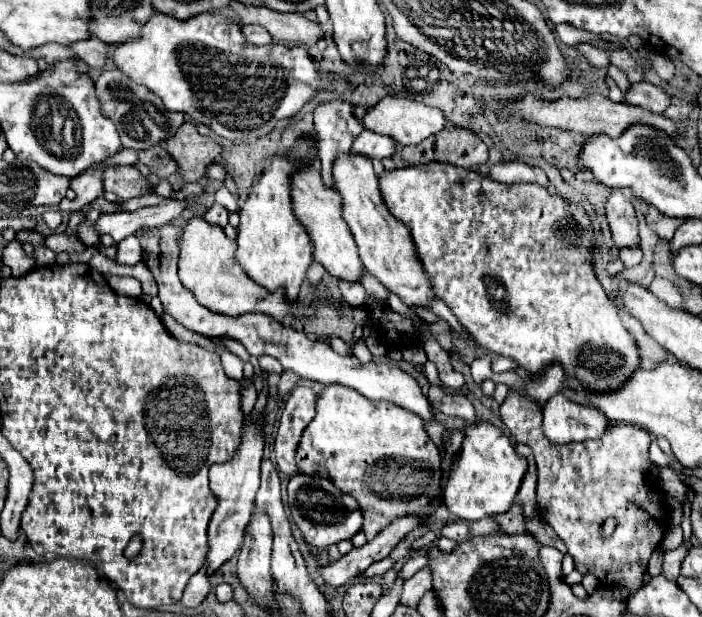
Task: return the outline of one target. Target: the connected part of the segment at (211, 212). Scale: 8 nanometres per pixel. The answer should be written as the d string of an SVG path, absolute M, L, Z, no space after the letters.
M215 204L213 208L209 208L207 210L207 214L203 216L209 224L213 224L213 226L221 226L221 228L225 228L227 226L227 218L229 218L229 212L223 208L223 206L219 206L219 204Z

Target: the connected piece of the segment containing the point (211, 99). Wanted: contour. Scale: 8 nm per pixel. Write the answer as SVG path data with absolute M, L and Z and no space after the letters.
M157 12L145 24L141 40L129 40L127 44L119 44L115 48L113 62L127 76L131 76L131 80L155 92L167 110L189 114L195 122L209 126L221 138L243 142L251 142L269 134L279 120L297 114L319 88L333 86L337 92L351 90L345 80L331 80L329 76L323 76L303 46L285 46L275 42L267 46L255 46L241 34L241 24L217 12L205 12L189 20L175 20L167 14Z

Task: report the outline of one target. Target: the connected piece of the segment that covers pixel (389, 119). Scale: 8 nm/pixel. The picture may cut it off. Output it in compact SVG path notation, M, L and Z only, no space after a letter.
M387 96L377 106L367 110L367 114L363 118L363 124L365 124L367 130L391 136L401 146L415 146L415 144L423 142L425 138L441 132L447 124L447 118L439 108L427 106L423 102L409 100L409 98L397 98L397 96Z

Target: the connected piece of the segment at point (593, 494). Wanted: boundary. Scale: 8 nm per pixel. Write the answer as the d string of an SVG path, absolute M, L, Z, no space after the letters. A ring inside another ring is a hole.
M509 392L501 404L501 420L517 442L533 448L539 470L539 514L565 542L575 560L575 570L595 574L601 584L627 584L633 592L639 590L647 562L671 522L671 508L659 490L657 478L651 474L649 432L633 424L611 424L601 438L581 444L551 444L543 434L539 406L517 392ZM607 518L617 522L611 536L601 534Z

